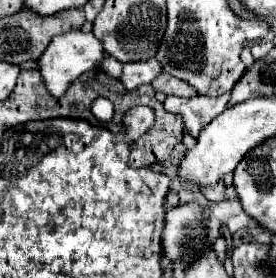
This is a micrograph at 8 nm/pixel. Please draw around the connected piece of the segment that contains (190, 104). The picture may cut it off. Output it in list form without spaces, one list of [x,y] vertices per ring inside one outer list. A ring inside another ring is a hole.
[[[229,93],[225,95],[219,95],[219,97],[205,97],[205,95],[195,95],[195,97],[175,97],[175,95],[169,95],[165,99],[165,109],[169,113],[175,113],[175,115],[181,115],[183,117],[183,125],[185,125],[185,131],[191,135],[191,137],[197,137],[199,131],[211,123],[225,107],[227,107],[227,101],[229,101]]]

